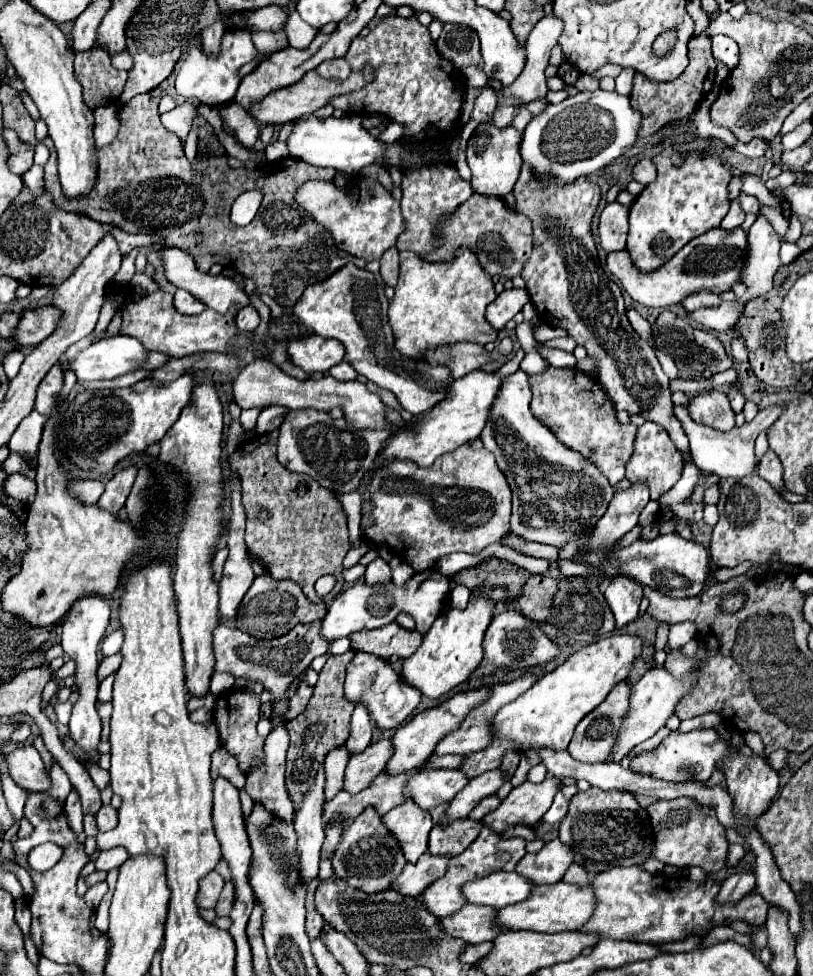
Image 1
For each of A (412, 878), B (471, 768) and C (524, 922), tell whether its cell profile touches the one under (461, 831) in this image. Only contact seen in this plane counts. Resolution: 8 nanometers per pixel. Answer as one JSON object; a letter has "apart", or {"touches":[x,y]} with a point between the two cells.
{"A":{"touches":[439,854]},"B":"apart","C":"apart"}

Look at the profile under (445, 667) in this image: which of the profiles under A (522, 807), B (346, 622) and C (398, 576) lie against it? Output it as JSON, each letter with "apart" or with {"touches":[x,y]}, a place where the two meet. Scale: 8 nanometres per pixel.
{"A":"apart","B":{"touches":[432,623]},"C":"apart"}

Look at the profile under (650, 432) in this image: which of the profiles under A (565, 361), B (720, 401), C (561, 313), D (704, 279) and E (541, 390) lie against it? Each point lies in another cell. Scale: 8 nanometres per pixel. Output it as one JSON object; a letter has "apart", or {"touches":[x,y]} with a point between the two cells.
{"A":"apart","B":"apart","C":{"touches":[669,437]},"D":"apart","E":{"touches":[631,453]}}

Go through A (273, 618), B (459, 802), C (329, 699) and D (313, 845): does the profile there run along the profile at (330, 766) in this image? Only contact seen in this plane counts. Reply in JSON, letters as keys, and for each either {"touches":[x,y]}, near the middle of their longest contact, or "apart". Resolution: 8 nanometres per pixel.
{"A":"apart","B":"apart","C":{"touches":[329,752]},"D":{"touches":[324,784]}}

